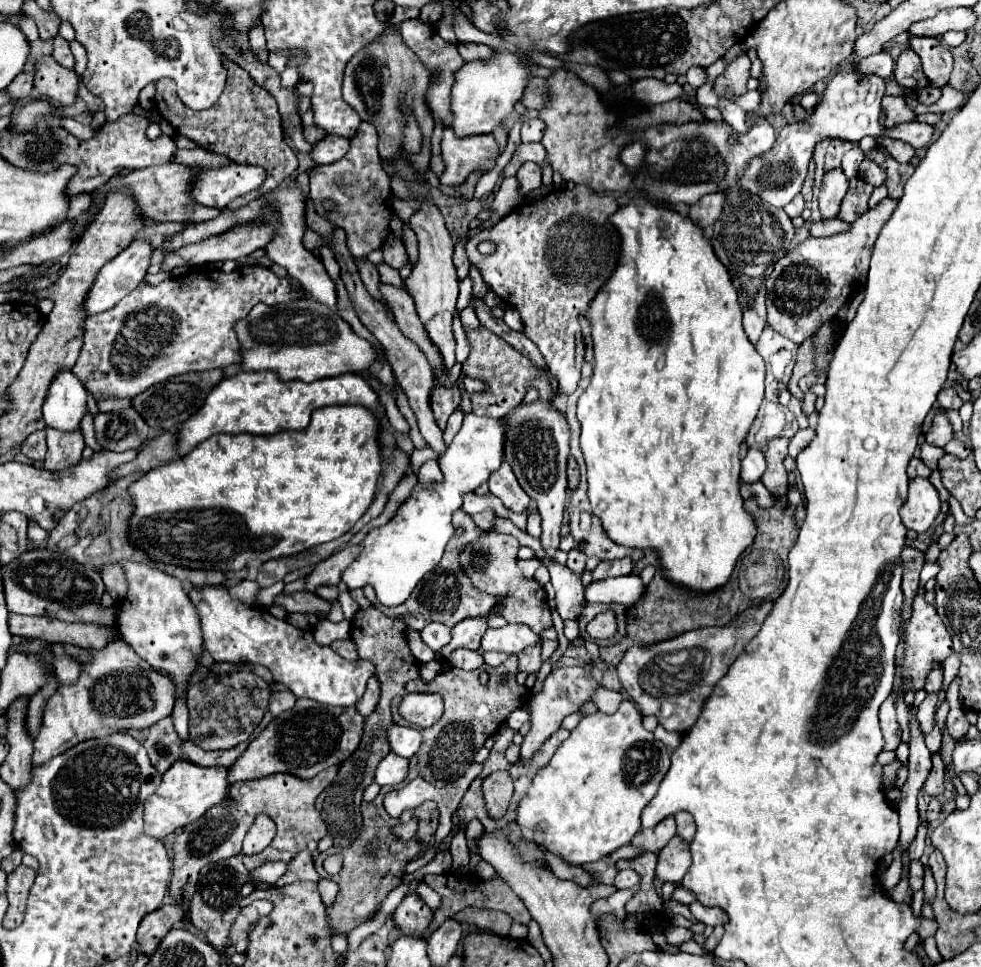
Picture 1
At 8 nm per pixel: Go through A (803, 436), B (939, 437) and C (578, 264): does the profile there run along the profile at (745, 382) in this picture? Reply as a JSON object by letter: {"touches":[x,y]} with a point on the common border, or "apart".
{"A":"apart","B":"apart","C":{"touches":[618,258]}}

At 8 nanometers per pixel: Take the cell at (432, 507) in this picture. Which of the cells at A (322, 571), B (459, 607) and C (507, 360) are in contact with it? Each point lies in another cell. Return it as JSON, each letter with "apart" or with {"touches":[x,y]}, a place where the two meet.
{"A":{"touches":[351,561]},"B":{"touches":[441,557]},"C":{"touches":[485,416]}}

